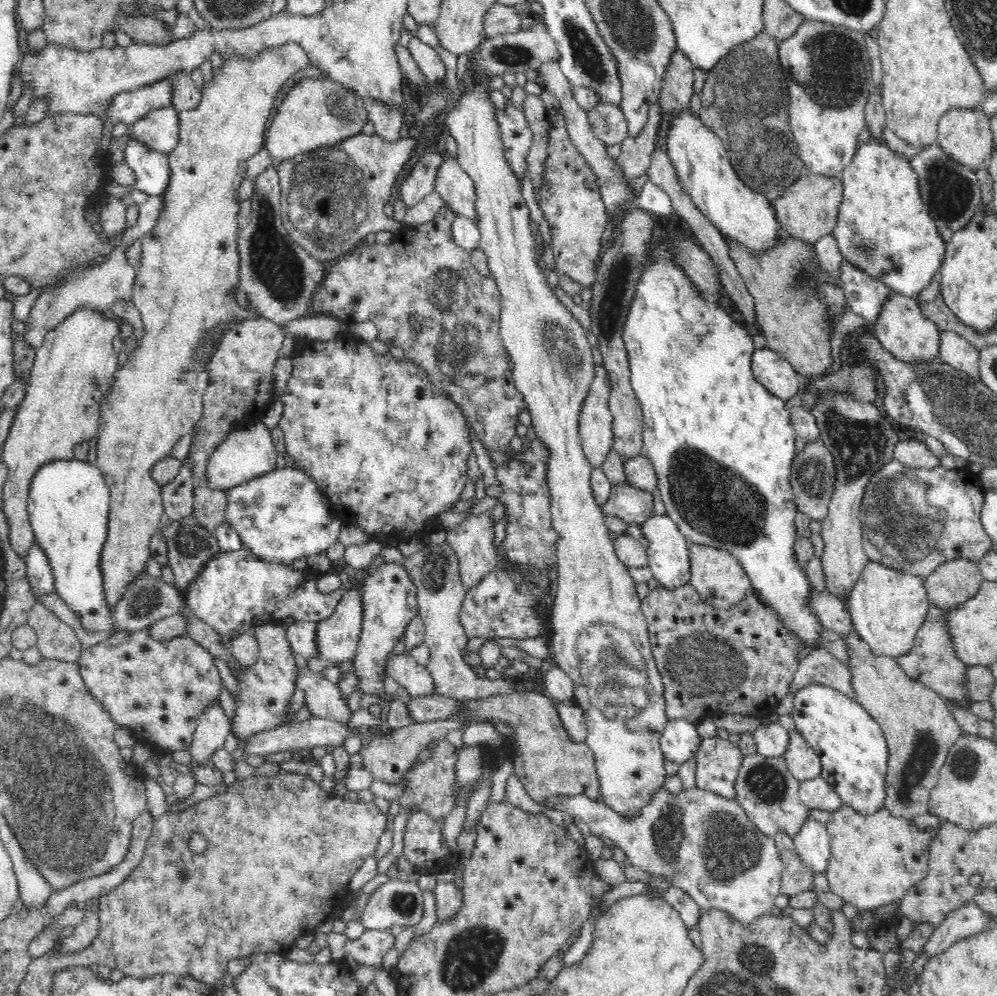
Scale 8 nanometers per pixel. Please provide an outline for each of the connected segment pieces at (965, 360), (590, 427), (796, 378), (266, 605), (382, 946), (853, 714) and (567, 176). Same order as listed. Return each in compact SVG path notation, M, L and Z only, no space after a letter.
M938 328L937 354L956 369L970 373L972 377L979 377L979 350L958 331Z
M595 364L593 366L594 374L590 379L588 390L585 391L584 398L580 402L579 414L579 434L580 446L586 458L586 463L592 470L599 470L604 464L604 458L608 454L608 450L613 446L613 415L609 408L611 398L611 384L608 376L608 369L604 364Z
M768 347L753 350L751 371L771 394L790 402L801 381L800 375L777 352Z
M244 548L236 552L219 552L217 556L212 556L212 558L205 562L201 573L196 577L196 580L190 584L188 590L186 590L186 607L201 621L209 625L211 631L220 633L221 635L230 634L231 632L234 632L236 628L239 628L241 632L252 634L252 627L270 622L279 623L289 614L293 615L296 619L310 619L310 621L316 622L320 617L325 617L327 614L332 612L334 605L336 604L336 600L338 600L338 594L328 594L328 596L325 596L324 594L316 592L316 589L313 588L314 580L316 580L316 578L313 578L306 572L293 570L290 566L264 564L264 562L260 562L252 553L249 552L249 550Z
M389 928L382 930L364 930L360 938L344 942L343 956L352 956L359 964L380 966L382 956L394 949L396 938Z
M807 682L797 687L793 700L791 716L796 730L812 746L822 763L822 774L834 790L840 793L846 805L855 806L862 813L872 812L883 804L882 783L886 768L887 748L884 735L876 721L860 706L852 696L821 682Z
M561 111L550 119L550 141L548 158L546 159L545 188L536 194L538 204L543 211L544 218L551 227L551 248L554 256L555 270L558 274L565 275L572 282L580 285L582 288L590 288L595 281L600 250L602 250L602 238L604 238L604 226L608 221L608 210L606 203L602 198L603 194L594 181L594 171L586 162L586 159L580 153L572 153L568 148L569 136L567 128L562 119Z

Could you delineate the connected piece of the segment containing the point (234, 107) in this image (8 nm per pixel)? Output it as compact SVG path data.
M287 43L280 46L278 49L268 50L263 53L257 60L246 61L242 59L224 59L223 68L221 71L217 71L213 74L213 80L210 83L204 84L204 90L202 92L202 100L200 106L196 110L192 111L182 111L177 112L177 119L179 124L179 139L178 144L175 149L168 155L170 161L170 167L172 167L172 180L168 191L166 192L166 212L160 216L158 220L158 226L146 233L144 237L141 238L142 246L142 268L140 268L138 275L136 277L136 282L133 288L133 305L136 308L136 315L140 322L144 325L146 329L146 336L144 336L144 348L141 352L136 352L132 354L130 361L125 363L122 368L117 369L116 372L116 382L114 389L112 390L112 395L108 396L105 406L102 409L101 420L100 420L100 435L97 441L97 461L96 466L100 474L102 475L105 485L108 487L109 495L111 498L110 516L109 516L109 534L106 544L104 544L104 550L102 550L102 570L104 571L104 581L106 581L106 590L108 601L110 601L110 608L114 608L116 604L117 596L119 592L123 589L123 586L130 580L140 569L143 569L146 564L147 556L150 554L149 544L150 539L154 536L156 528L164 523L163 506L161 503L160 487L157 482L154 482L150 478L149 471L156 462L162 460L162 458L170 457L170 452L184 435L190 433L193 429L198 426L201 420L204 418L204 398L203 394L206 388L209 386L208 378L209 373L206 368L200 366L196 368L194 373L190 372L188 377L184 382L179 382L180 371L184 366L188 366L188 359L191 357L191 352L196 338L199 338L199 334L205 328L211 327L216 323L220 322L222 319L232 318L236 316L236 306L229 298L225 297L225 290L232 285L235 285L238 278L238 253L236 250L236 239L238 237L237 228L237 213L238 204L233 200L234 190L238 188L239 182L242 180L241 172L243 171L244 159L248 158L251 154L254 154L260 147L263 146L263 136L266 130L266 124L268 124L268 118L270 118L270 110L272 110L272 104L274 104L274 98L280 95L283 89L286 89L289 85L288 81L290 77L298 70L304 69L309 64L309 59L307 58L306 52L295 43Z

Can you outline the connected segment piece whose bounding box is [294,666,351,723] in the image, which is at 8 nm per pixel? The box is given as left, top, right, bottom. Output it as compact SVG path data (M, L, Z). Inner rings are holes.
M294 666L294 688L304 696L303 710L316 718L347 723L350 710L336 684L307 667Z

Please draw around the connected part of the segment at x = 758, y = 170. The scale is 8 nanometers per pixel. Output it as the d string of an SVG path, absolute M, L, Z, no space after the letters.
M764 32L756 41L728 54L714 69L708 70L702 91L698 94L700 107L696 112L697 119L723 142L732 166L745 184L757 193L767 195L771 201L780 198L796 177L805 172L805 168L800 167L800 154L792 154L792 150L784 146L784 142L792 142L792 134L788 134L789 94L784 86L786 72L778 60L777 44Z

